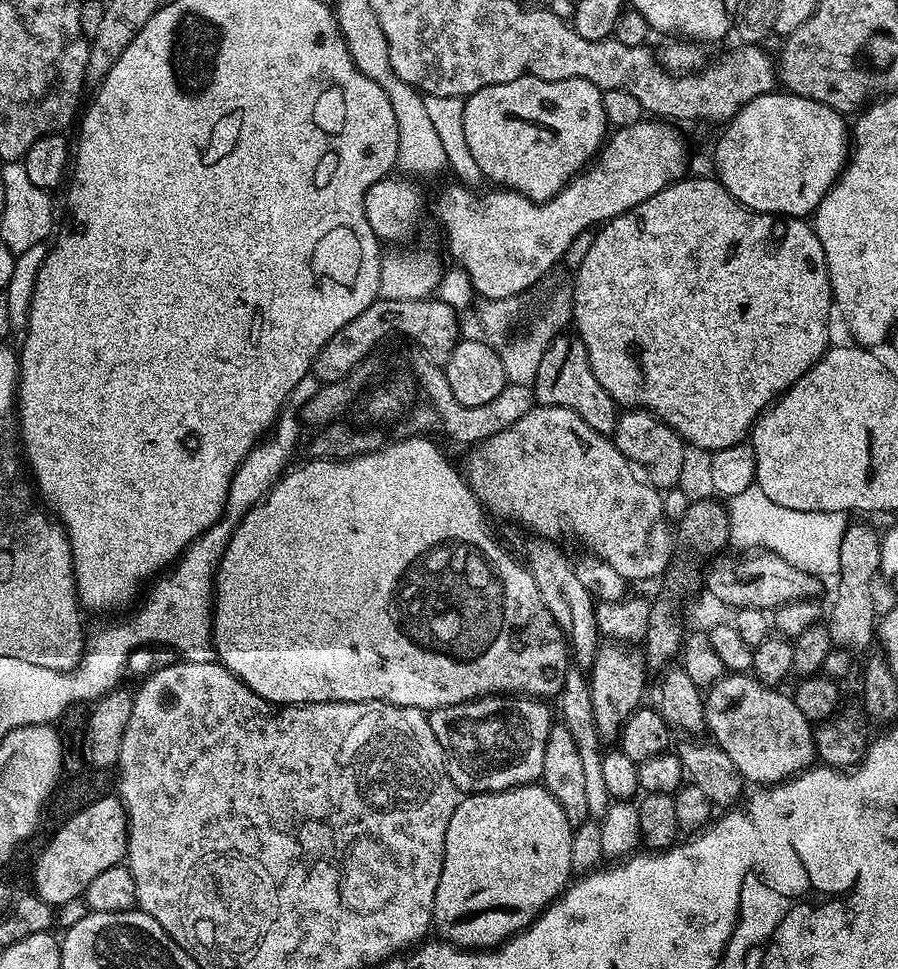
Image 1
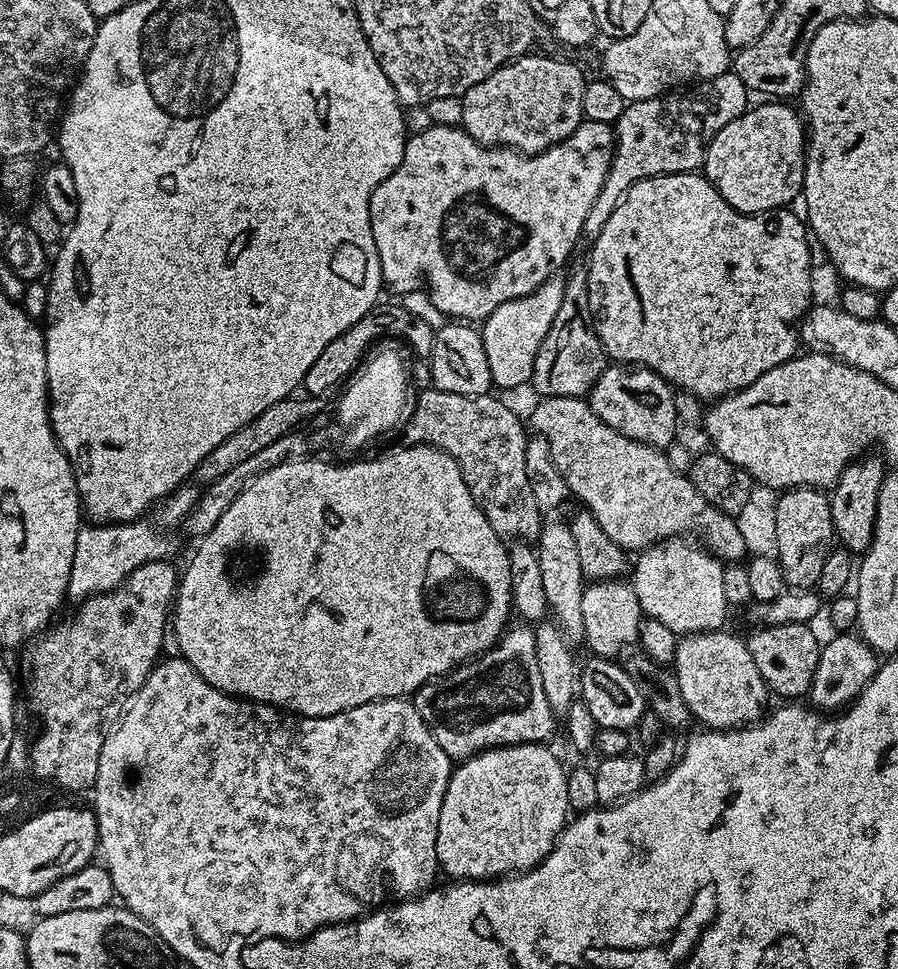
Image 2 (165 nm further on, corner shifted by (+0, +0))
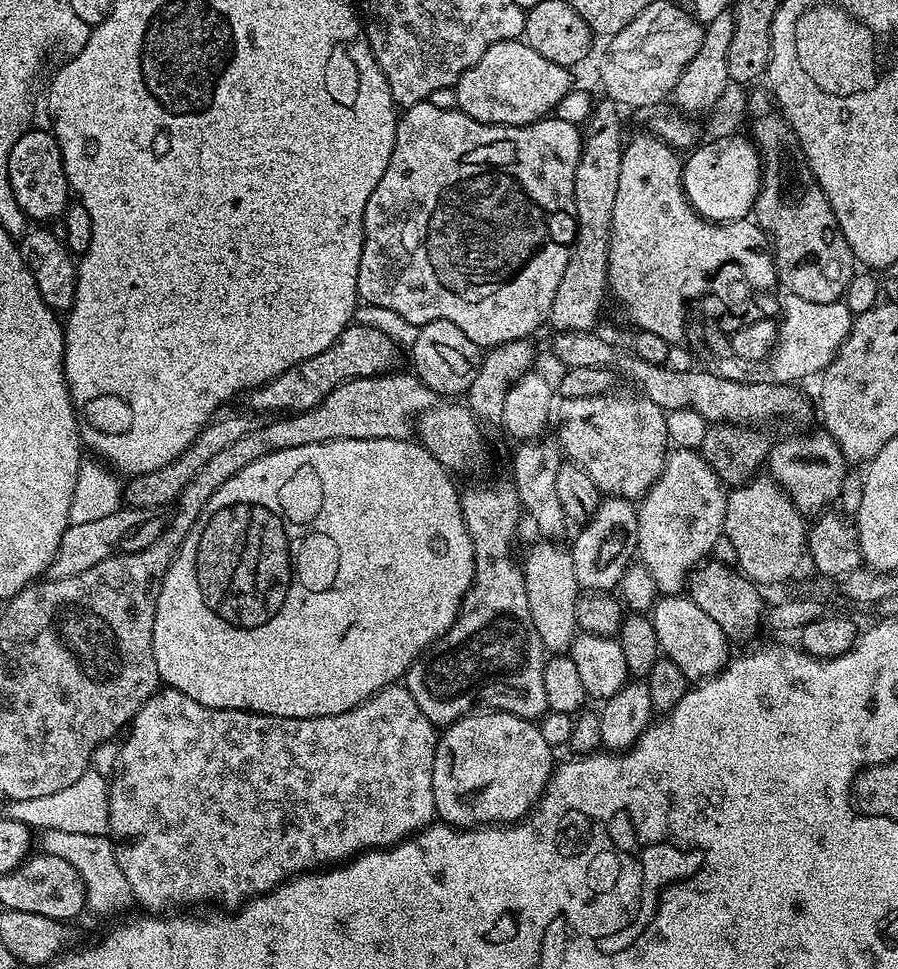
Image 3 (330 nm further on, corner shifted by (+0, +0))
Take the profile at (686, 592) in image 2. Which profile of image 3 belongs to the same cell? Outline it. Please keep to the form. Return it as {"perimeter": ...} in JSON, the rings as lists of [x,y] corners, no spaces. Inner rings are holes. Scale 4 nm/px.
{"perimeter":[[[681,447],[669,451],[662,474],[648,487],[636,510],[638,560],[654,578],[657,593],[685,591],[688,573],[709,559],[714,542],[724,535],[727,501],[725,485],[708,468],[699,451]]]}

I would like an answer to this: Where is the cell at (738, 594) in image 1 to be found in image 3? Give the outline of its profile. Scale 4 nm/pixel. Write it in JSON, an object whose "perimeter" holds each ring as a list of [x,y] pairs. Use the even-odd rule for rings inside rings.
{"perimeter":[[[643,394],[636,396],[587,396],[586,398],[570,398],[561,403],[560,436],[558,443],[563,455],[571,463],[582,466],[590,478],[594,478],[594,486],[605,497],[620,496],[631,502],[639,501],[664,469],[664,459],[670,451],[670,441],[666,428],[666,413],[654,402],[650,402]]]}

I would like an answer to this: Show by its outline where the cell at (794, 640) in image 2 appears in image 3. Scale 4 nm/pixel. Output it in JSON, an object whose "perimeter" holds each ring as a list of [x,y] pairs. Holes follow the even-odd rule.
{"perimeter":[[[713,558],[697,564],[688,573],[686,592],[703,613],[718,622],[729,641],[748,640],[762,628],[766,601],[760,597],[761,589],[735,567]]]}

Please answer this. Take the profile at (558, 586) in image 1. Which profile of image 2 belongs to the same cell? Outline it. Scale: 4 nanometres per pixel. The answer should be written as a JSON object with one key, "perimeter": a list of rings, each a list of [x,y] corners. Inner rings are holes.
{"perimeter":[[[423,389],[404,429],[404,442],[448,453],[458,462],[463,481],[496,533],[506,540],[534,542],[544,525],[544,514],[534,499],[526,473],[528,430],[517,414],[495,395],[450,394]]]}

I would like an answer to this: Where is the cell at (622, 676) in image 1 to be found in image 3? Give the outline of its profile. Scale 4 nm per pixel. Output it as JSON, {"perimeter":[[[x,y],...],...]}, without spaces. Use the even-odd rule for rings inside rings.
{"perimeter":[[[609,496],[601,499],[598,510],[579,529],[576,541],[570,544],[574,562],[574,578],[581,589],[589,592],[611,593],[617,587],[629,564],[633,563],[638,538],[637,505],[620,496]]]}

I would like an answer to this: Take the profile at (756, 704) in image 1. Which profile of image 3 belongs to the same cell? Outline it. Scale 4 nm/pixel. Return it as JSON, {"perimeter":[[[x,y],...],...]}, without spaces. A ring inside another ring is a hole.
{"perimeter":[[[684,594],[659,597],[650,613],[661,653],[680,668],[687,681],[698,682],[716,675],[728,663],[730,641],[714,618],[708,617],[697,604]]]}

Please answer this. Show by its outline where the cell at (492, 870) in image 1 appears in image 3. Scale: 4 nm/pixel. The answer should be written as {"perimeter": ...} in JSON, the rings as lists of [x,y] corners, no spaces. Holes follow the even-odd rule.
{"perimeter":[[[499,710],[477,711],[447,725],[434,750],[436,816],[453,828],[515,824],[532,811],[554,767],[554,749],[533,721]]]}

